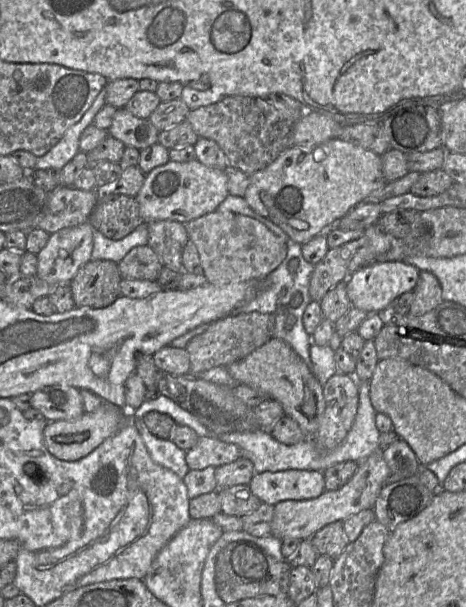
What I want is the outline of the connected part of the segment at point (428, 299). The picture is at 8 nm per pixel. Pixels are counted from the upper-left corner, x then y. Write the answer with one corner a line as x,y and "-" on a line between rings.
420,271
418,282
412,292
414,298
407,314
413,316
423,315
444,301
441,284
438,278
429,271

